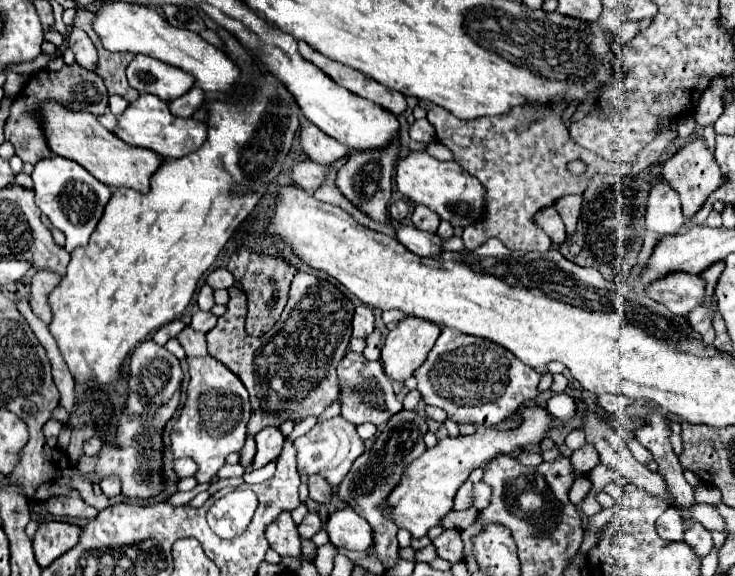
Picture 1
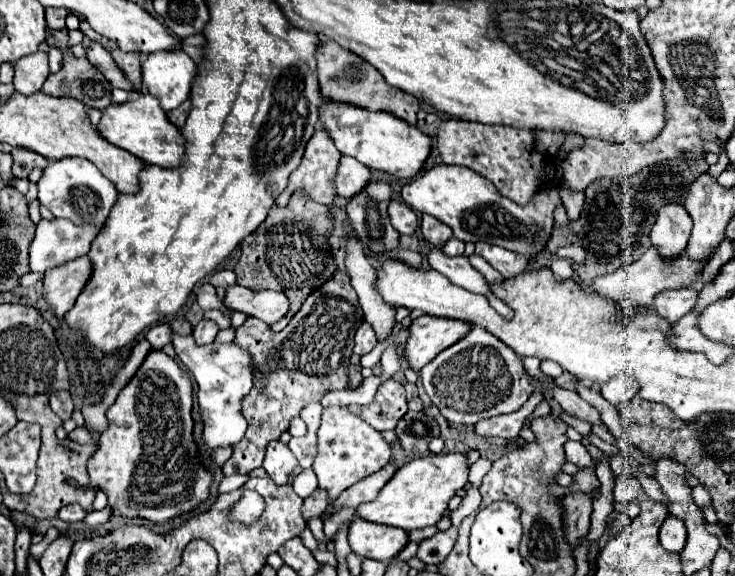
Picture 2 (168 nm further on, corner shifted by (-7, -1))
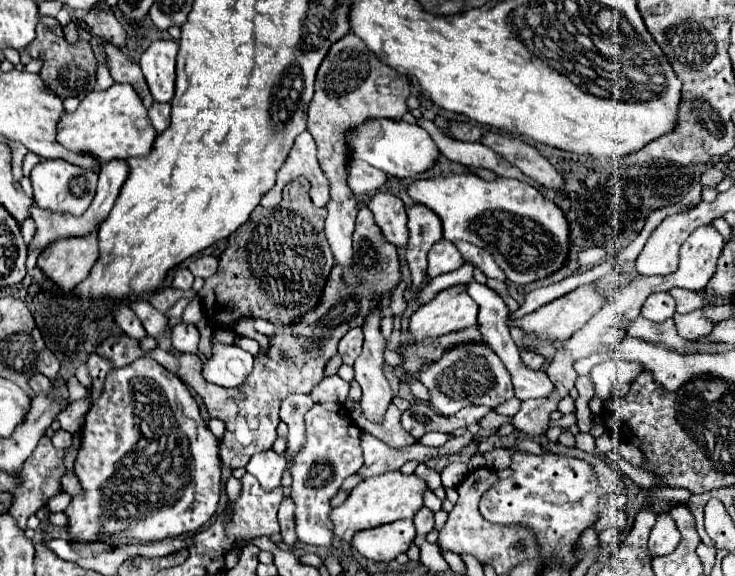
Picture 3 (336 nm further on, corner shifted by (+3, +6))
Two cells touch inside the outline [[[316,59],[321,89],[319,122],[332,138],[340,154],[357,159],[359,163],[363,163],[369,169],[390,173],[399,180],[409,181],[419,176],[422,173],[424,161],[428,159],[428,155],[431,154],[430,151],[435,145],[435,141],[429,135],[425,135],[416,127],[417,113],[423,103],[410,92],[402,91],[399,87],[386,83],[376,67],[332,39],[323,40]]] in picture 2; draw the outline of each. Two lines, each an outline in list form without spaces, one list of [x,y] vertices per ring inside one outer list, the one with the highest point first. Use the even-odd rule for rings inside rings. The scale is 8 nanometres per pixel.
[[[332,39],[323,40],[316,59],[321,96],[324,96],[325,99],[331,102],[348,103],[349,106],[368,111],[383,111],[395,115],[396,118],[409,125],[416,126],[417,113],[423,103],[410,92],[402,91],[399,87],[386,83],[380,71],[367,60],[362,60],[362,57],[356,55],[355,52],[342,47],[340,43]]]
[[[321,96],[319,122],[342,156],[350,156],[369,169],[390,173],[399,180],[413,180],[422,173],[424,161],[435,145],[415,125],[409,125],[395,115],[383,111],[368,111],[348,103],[331,102]]]

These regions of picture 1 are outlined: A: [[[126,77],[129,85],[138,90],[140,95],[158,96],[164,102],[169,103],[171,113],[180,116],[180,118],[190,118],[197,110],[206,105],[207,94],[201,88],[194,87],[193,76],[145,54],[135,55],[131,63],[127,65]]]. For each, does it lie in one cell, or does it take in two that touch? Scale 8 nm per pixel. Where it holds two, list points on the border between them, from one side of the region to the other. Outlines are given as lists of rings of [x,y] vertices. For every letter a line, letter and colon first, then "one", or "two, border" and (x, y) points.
A: two, border (194, 87), (180, 95), (167, 102)

